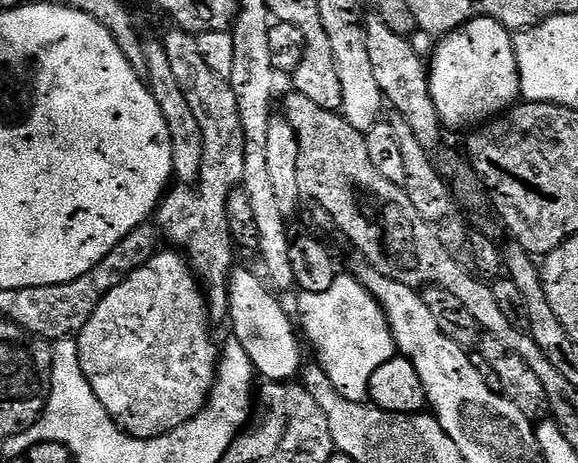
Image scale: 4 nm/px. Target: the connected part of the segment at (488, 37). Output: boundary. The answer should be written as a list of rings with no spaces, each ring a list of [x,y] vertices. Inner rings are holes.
[[[479,17],[447,34],[437,44],[441,45],[432,61],[430,57],[428,82],[434,107],[445,130],[467,130],[487,123],[521,100],[520,72],[512,38],[508,28],[493,17]]]

